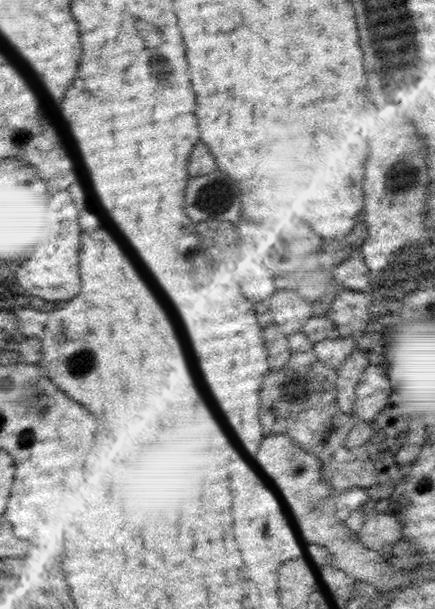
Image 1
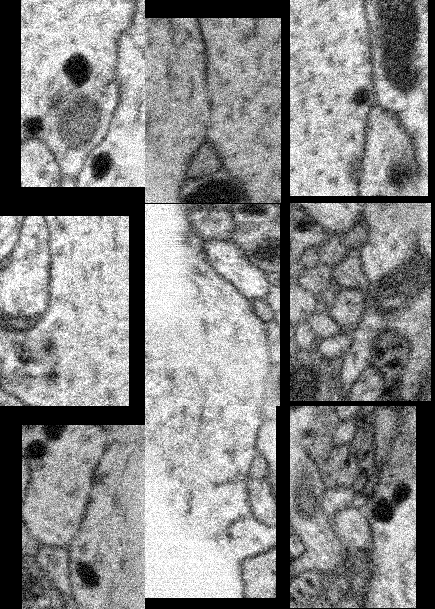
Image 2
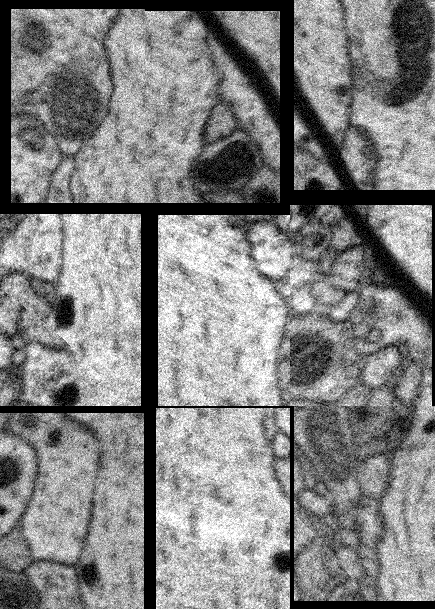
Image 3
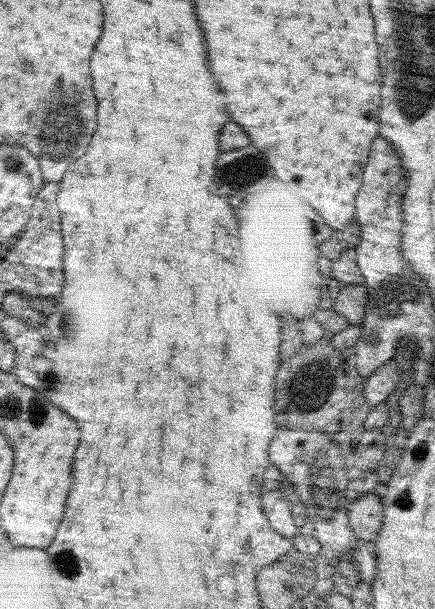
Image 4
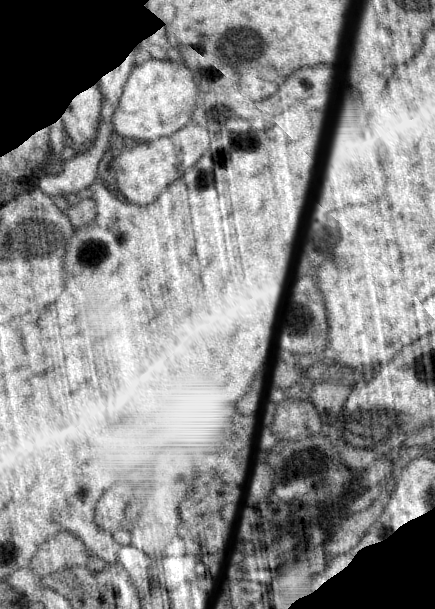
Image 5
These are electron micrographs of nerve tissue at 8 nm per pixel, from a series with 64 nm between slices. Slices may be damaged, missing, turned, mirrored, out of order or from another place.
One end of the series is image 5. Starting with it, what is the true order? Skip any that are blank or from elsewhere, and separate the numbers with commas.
5, 1, 2, 4, 3

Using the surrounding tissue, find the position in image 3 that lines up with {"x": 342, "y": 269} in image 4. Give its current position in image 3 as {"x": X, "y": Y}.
{"x": 344, "y": 237}

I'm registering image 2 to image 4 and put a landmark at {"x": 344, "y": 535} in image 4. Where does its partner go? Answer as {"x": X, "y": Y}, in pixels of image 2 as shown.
{"x": 326, "y": 534}

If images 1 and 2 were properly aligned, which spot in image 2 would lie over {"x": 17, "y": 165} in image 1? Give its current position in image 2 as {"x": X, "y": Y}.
{"x": 31, "y": 155}

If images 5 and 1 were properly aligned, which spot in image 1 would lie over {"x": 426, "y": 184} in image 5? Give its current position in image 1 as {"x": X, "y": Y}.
{"x": 267, "y": 81}

